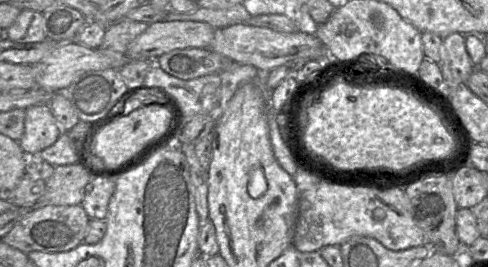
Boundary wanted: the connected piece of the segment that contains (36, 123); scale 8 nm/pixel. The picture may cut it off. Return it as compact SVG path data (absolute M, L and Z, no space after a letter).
M37 104L25 110L24 133L19 140L19 145L28 157L37 157L42 150L53 145L62 133L63 130L52 114L49 105Z

